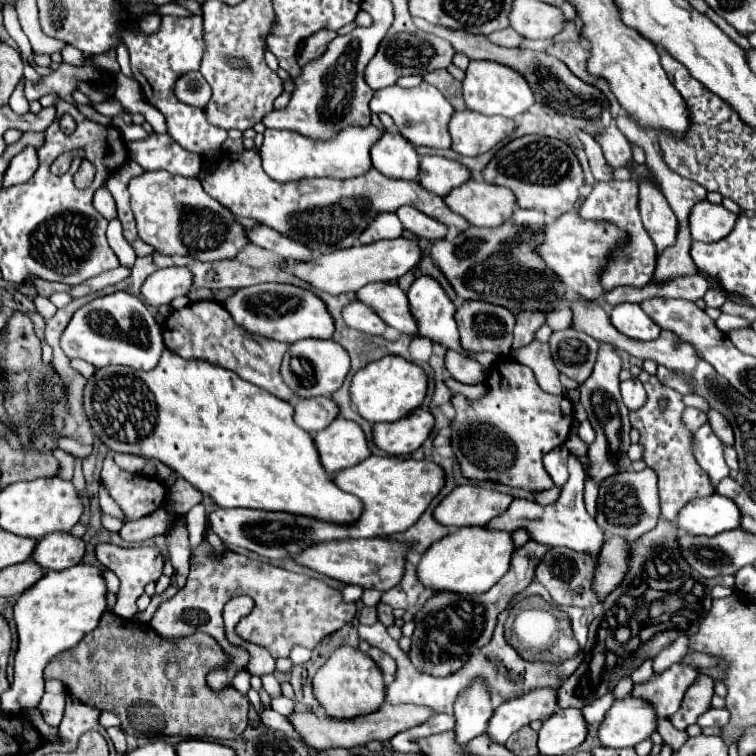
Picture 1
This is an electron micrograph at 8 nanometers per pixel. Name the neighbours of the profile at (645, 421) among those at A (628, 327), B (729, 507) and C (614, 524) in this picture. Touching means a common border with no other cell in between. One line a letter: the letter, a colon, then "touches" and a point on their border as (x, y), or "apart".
A: apart
B: touches (690, 501)
C: touches (657, 488)

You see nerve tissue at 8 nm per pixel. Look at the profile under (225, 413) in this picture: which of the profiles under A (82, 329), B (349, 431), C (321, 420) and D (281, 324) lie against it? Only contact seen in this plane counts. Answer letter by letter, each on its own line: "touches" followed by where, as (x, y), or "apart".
A: touches (133, 368)
B: touches (319, 456)
C: touches (296, 423)
D: apart

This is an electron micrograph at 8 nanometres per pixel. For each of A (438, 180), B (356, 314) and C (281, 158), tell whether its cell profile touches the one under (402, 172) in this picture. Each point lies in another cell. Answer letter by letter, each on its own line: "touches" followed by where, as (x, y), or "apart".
A: touches (419, 168)
B: apart
C: touches (372, 147)

